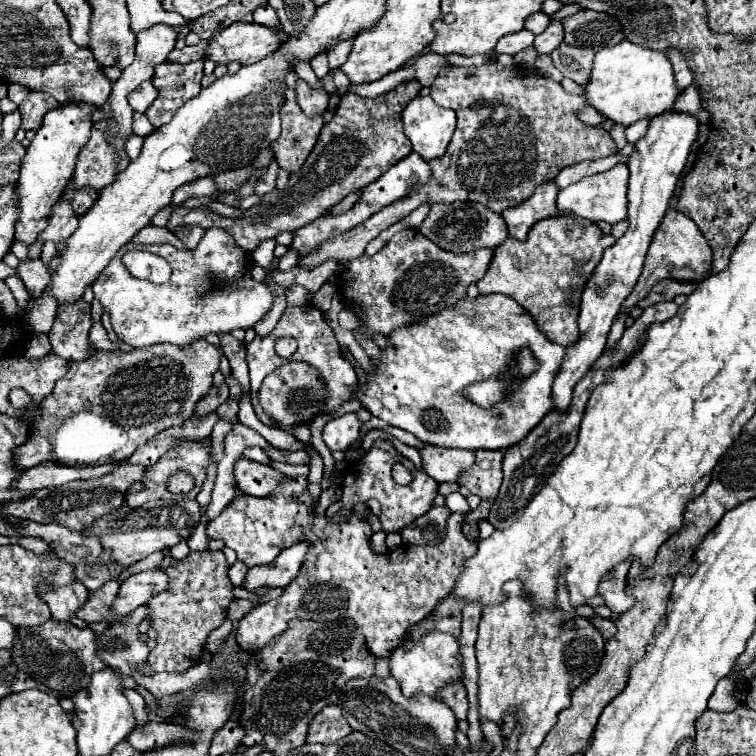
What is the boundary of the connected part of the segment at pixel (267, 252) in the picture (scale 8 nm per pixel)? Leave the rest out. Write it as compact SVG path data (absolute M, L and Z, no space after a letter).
M265 239L259 243L259 247L251 253L251 259L255 265L261 267L271 267L273 261L273 249L275 249L275 241L273 239Z

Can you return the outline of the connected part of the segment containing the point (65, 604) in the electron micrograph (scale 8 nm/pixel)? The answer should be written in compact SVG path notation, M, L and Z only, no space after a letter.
M73 581L59 589L51 589L45 583L39 583L37 591L43 597L43 601L47 601L51 617L59 623L69 623L71 617L75 617L77 609L81 609L89 599L87 589L79 581Z

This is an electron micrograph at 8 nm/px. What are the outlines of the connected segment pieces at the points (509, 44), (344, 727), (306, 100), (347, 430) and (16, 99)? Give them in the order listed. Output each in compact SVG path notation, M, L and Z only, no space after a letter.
M519 31L513 35L505 35L503 39L499 39L499 43L495 45L495 53L509 53L509 55L517 55L519 51L533 47L533 39L535 35L531 31Z
M325 707L321 709L311 725L309 725L309 733L307 733L306 742L311 744L321 743L321 745L329 745L339 741L341 737L349 735L353 729L349 727L349 723L345 721L343 713L339 707Z
M299 79L299 85L297 85L297 103L299 107L303 109L303 113L307 117L315 117L315 115L323 115L327 111L327 101L329 101L329 95L325 91L319 91L319 89L313 89L309 87L305 81Z
M345 413L331 419L323 427L323 441L331 451L347 451L353 441L361 435L361 419L355 413Z
M9 83L9 99L13 103L19 105L23 99L27 99L27 95L29 95L29 89L27 87L23 87L21 83Z

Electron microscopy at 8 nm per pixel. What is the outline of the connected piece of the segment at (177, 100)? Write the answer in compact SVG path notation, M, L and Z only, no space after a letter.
M163 61L155 67L153 85L159 91L159 97L145 111L149 121L159 129L169 123L173 113L191 97L201 91L203 61L191 61L185 65Z

